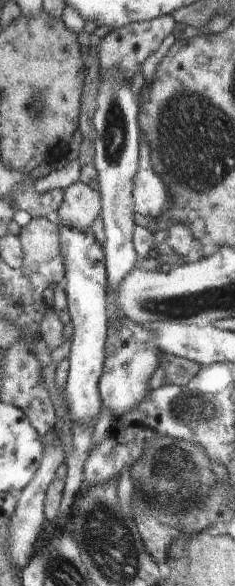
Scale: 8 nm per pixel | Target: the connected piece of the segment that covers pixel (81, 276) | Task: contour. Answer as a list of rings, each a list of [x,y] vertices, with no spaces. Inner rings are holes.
[[[57,216],[51,217],[60,231],[60,251],[64,259],[67,281],[63,290],[66,293],[68,313],[74,326],[70,353],[67,356],[69,372],[65,388],[69,417],[74,423],[96,424],[102,407],[99,379],[106,361],[106,333],[109,327],[104,250],[103,246],[94,239],[91,229],[85,232],[78,231],[57,223]]]

